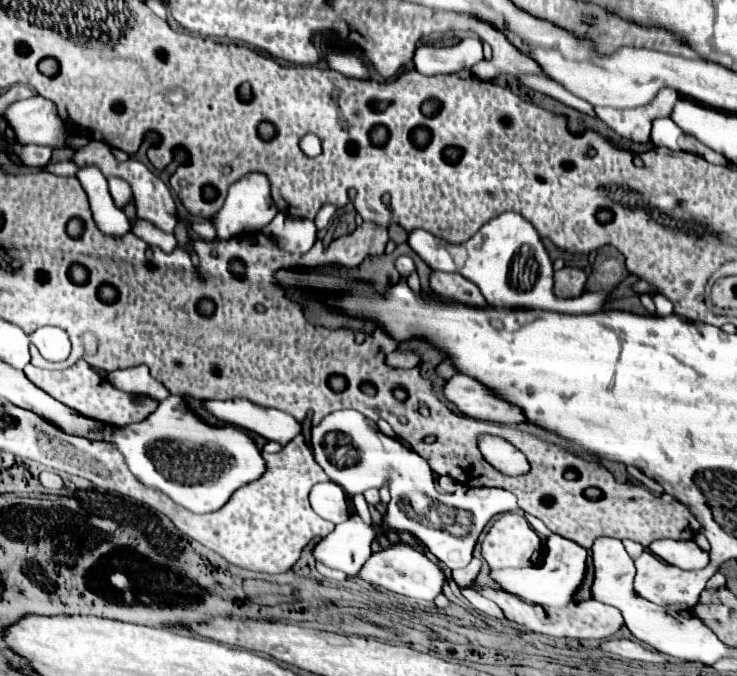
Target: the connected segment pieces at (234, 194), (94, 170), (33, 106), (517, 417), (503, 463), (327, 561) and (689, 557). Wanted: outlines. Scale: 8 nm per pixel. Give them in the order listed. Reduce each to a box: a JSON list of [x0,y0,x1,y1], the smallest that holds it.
[[213,171,277,239],[77,165,131,237],[5,97,71,147],[443,375,525,425],[479,433,529,475],[313,517,375,577],[651,539,709,569]]

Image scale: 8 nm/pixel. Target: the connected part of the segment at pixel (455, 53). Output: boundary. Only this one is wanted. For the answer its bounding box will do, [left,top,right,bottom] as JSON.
[415,38,484,75]

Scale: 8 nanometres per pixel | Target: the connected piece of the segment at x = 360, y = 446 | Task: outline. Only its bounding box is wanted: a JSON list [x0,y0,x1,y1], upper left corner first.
[311,409,517,571]

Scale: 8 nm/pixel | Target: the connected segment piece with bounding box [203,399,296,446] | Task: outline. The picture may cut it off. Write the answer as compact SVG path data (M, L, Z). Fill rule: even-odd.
M247 399L231 401L203 401L203 407L219 421L253 431L267 441L285 446L296 436L296 424L291 415L277 409L259 407Z

